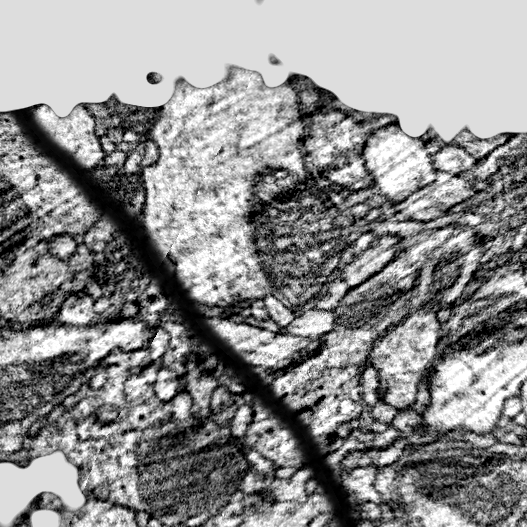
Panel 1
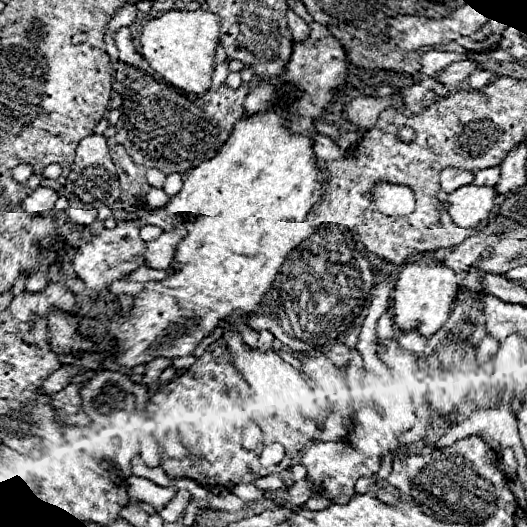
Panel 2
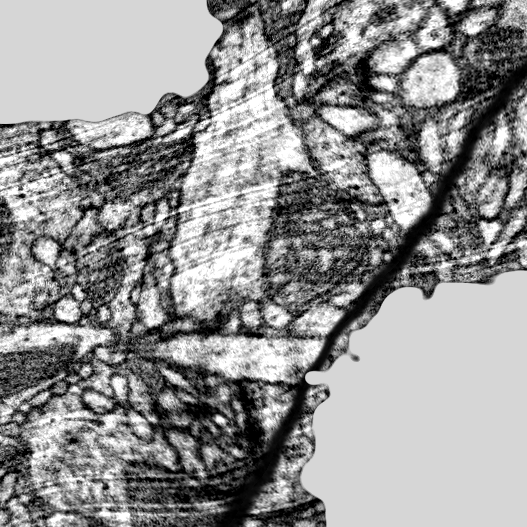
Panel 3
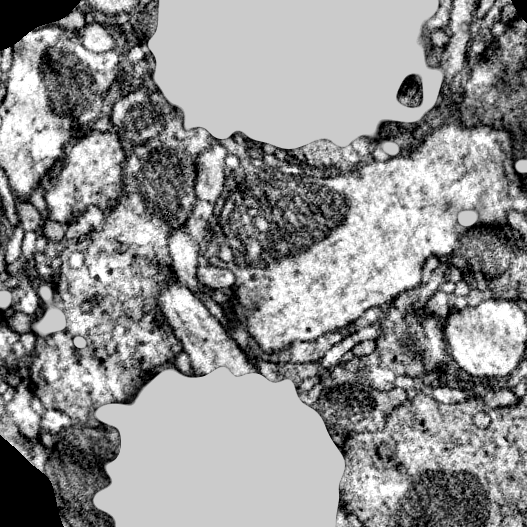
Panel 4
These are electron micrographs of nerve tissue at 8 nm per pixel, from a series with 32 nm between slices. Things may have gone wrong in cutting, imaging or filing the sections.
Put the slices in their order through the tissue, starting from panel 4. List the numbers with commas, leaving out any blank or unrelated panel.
4, 1, 3, 2

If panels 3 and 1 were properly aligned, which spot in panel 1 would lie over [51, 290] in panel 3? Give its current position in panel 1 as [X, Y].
[60, 289]

